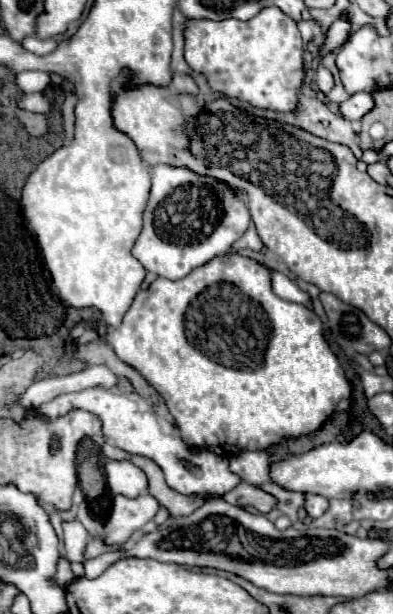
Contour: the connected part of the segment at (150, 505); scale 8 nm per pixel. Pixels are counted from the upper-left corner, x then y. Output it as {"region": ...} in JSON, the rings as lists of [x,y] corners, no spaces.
{"region":[[[141,494],[137,498],[115,496],[113,512],[109,522],[105,522],[107,544],[125,544],[131,540],[131,536],[135,536],[149,520],[153,520],[157,510],[157,500],[149,494]]]}

